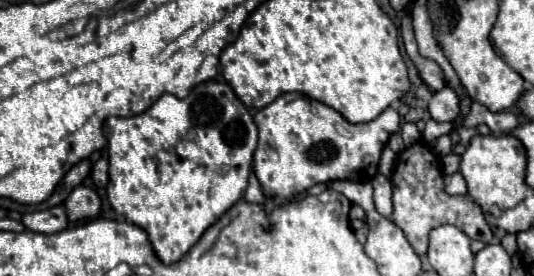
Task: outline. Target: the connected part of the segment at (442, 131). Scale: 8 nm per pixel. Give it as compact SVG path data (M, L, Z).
M429 119L428 123L426 123L426 129L422 131L422 139L424 139L428 145L432 145L440 135L446 135L446 133L450 133L450 131L452 131L452 123L438 123L438 121Z

